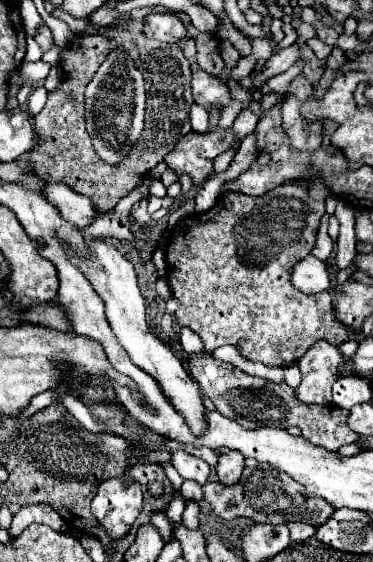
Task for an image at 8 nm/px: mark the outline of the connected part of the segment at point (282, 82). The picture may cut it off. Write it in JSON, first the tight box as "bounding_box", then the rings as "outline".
{"bounding_box":[266,59,305,103],"outline":[[[299,59],[287,71],[278,74],[267,81],[266,85],[272,92],[275,92],[277,96],[277,103],[282,102],[288,91],[289,84],[302,72],[304,66],[305,62],[302,59]]]}

